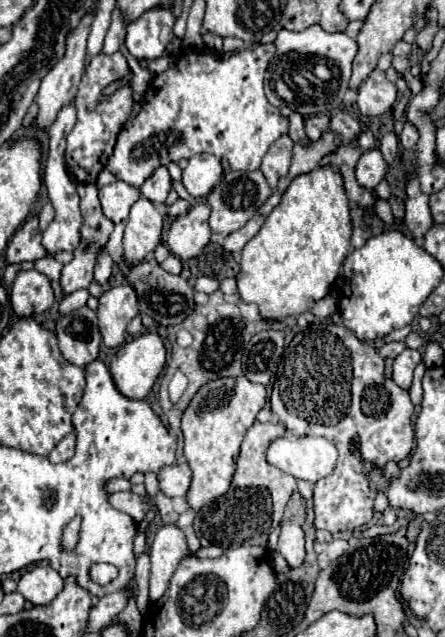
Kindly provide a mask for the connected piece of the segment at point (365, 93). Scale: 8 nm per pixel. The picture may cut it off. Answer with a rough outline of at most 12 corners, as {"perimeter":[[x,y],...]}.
{"perimeter":[[373,70],[359,88],[365,116],[389,112],[397,100],[395,84]]}

